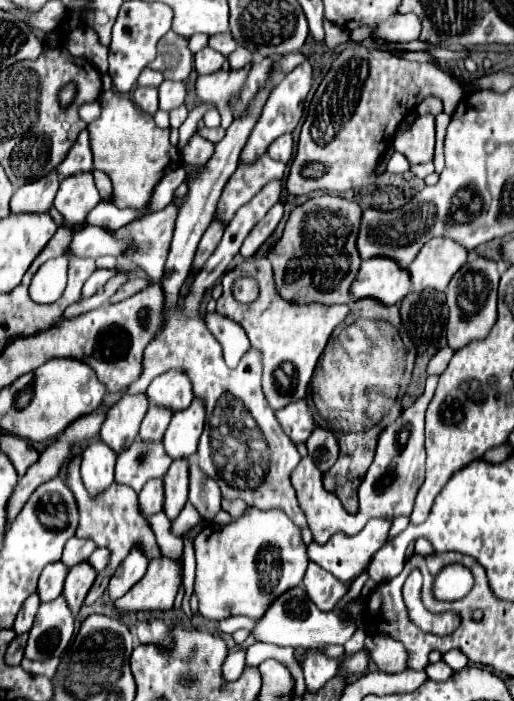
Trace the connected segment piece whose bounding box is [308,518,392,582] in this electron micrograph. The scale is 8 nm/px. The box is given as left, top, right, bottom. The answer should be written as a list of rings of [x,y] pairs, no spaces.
[[[372,518],[372,520],[364,526],[364,530],[358,532],[356,536],[348,536],[348,538],[346,538],[346,534],[340,532],[340,534],[336,534],[330,542],[326,542],[326,544],[316,544],[316,542],[312,542],[312,544],[308,546],[308,558],[310,558],[312,562],[320,564],[326,572],[334,574],[338,580],[350,582],[354,576],[358,576],[358,574],[362,574],[362,572],[366,570],[366,566],[368,566],[368,562],[370,562],[370,558],[372,558],[372,554],[374,554],[376,550],[380,550],[380,548],[386,544],[390,528],[392,528],[392,520],[388,520],[388,518]]]

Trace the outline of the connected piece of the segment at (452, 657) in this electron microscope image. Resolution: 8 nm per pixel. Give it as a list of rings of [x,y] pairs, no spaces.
[[[450,650],[446,652],[446,656],[442,656],[442,660],[452,668],[452,670],[460,670],[468,664],[468,658],[464,652],[458,652],[458,650]]]

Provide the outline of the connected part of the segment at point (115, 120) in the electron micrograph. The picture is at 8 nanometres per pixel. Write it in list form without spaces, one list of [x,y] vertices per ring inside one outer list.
[[[104,92],[100,98],[102,114],[98,120],[88,124],[90,144],[94,152],[94,168],[102,170],[110,176],[114,184],[112,204],[120,210],[144,210],[152,196],[156,184],[162,180],[166,170],[179,166],[180,156],[176,146],[168,140],[168,130],[162,130],[154,124],[152,116],[146,112],[138,112],[138,106],[118,92]]]

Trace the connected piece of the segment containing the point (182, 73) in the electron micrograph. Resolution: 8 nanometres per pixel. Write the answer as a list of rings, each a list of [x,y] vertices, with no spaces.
[[[172,30],[166,36],[174,36],[174,40],[162,38],[158,44],[158,56],[148,66],[162,72],[166,80],[186,80],[194,64],[194,54],[188,48],[188,38],[182,38]]]

